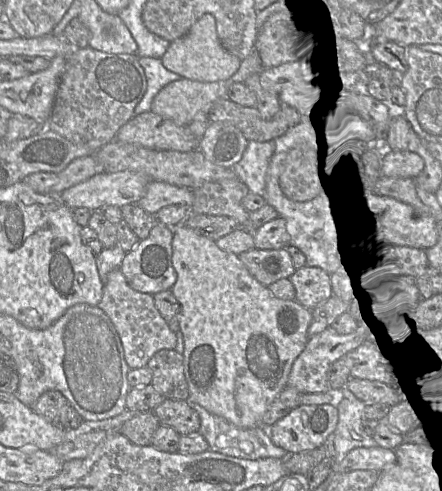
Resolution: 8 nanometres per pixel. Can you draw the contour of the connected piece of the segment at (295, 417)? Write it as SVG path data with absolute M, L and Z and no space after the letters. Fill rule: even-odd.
M300 405L268 428L274 445L289 454L309 451L324 445L338 424L334 405Z

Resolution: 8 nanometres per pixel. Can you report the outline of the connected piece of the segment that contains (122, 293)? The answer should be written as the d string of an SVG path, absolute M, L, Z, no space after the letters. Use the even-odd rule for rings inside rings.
M120 268L111 271L103 286L99 306L114 324L124 349L124 358L130 369L148 365L152 356L163 349L175 349L177 335L155 306L153 295L134 290L127 283Z

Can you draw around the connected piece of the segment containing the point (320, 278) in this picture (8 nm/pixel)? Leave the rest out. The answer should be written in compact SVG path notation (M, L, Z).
M305 265L296 269L289 279L295 287L296 301L309 310L331 296L328 273L321 268Z

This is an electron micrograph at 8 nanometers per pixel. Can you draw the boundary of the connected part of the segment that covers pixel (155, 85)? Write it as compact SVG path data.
M138 57L147 81L146 91L134 109L134 116L150 111L152 101L157 93L170 82L181 79L181 76L164 67L160 59Z

